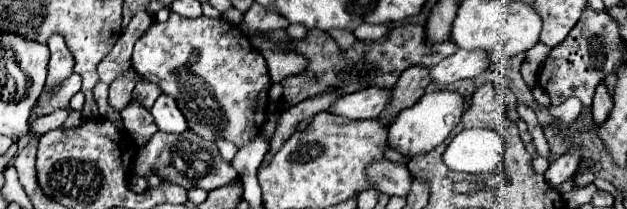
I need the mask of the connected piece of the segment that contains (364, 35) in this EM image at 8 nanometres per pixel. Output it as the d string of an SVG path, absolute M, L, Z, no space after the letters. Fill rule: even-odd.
M362 23L362 25L358 25L352 33L354 33L354 37L356 37L358 41L378 41L378 39L382 39L382 37L388 33L388 27L386 27L386 25Z

